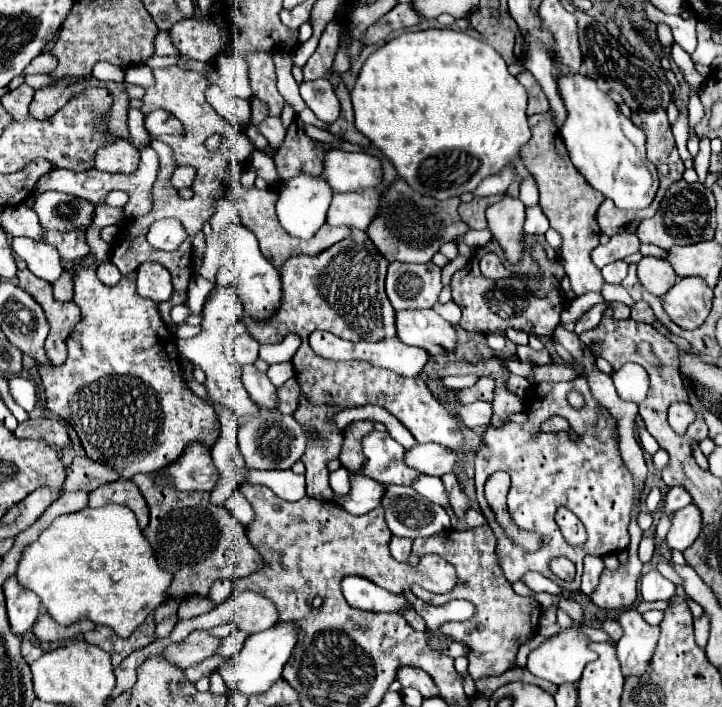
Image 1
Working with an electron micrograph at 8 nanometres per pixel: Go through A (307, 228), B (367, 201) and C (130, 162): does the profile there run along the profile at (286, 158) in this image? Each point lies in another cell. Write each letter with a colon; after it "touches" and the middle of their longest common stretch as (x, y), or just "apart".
A: touches (301, 174)
B: apart
C: apart

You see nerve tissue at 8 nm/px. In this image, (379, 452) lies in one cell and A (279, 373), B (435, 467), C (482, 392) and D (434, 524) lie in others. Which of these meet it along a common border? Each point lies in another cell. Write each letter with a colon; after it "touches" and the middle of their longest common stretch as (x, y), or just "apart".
A: apart
B: touches (409, 466)
C: apart
D: touches (398, 484)

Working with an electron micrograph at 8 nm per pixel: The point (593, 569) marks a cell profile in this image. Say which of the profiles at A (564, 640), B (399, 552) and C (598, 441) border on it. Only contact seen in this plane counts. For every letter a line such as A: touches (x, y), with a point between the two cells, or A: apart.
A: apart
B: apart
C: touches (582, 567)

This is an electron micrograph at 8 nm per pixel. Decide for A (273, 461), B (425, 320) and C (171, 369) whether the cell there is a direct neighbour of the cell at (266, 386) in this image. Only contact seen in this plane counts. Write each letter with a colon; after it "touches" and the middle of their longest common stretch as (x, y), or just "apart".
A: touches (268, 409)
B: apart
C: apart

